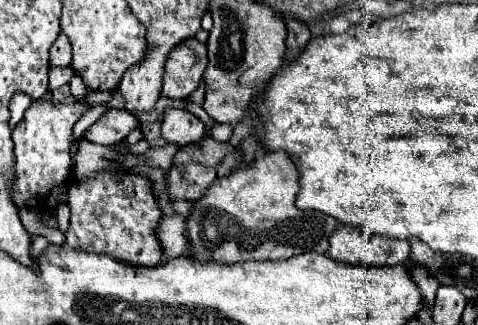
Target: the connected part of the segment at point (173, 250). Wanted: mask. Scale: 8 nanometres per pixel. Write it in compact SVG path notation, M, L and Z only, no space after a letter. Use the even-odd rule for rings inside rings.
M182 215L160 219L160 225L156 227L156 239L162 243L162 253L168 259L180 257L188 249L186 219Z

